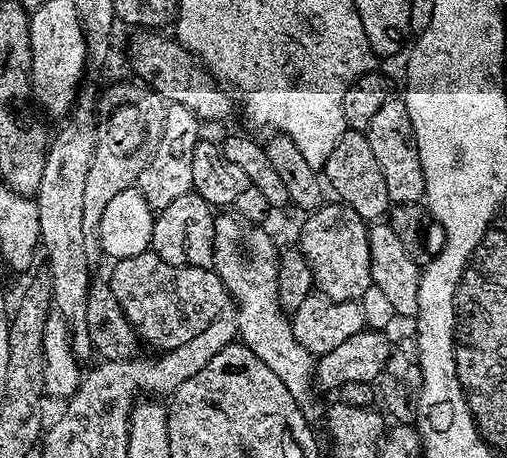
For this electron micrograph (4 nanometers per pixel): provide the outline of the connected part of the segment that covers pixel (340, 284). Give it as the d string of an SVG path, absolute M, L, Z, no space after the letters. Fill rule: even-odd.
M339 201L334 202L328 202L304 218L298 246L309 265L318 294L338 303L349 303L353 296L362 297L373 285L371 258L367 248L368 224L351 207ZM347 247L355 248L350 251Z

